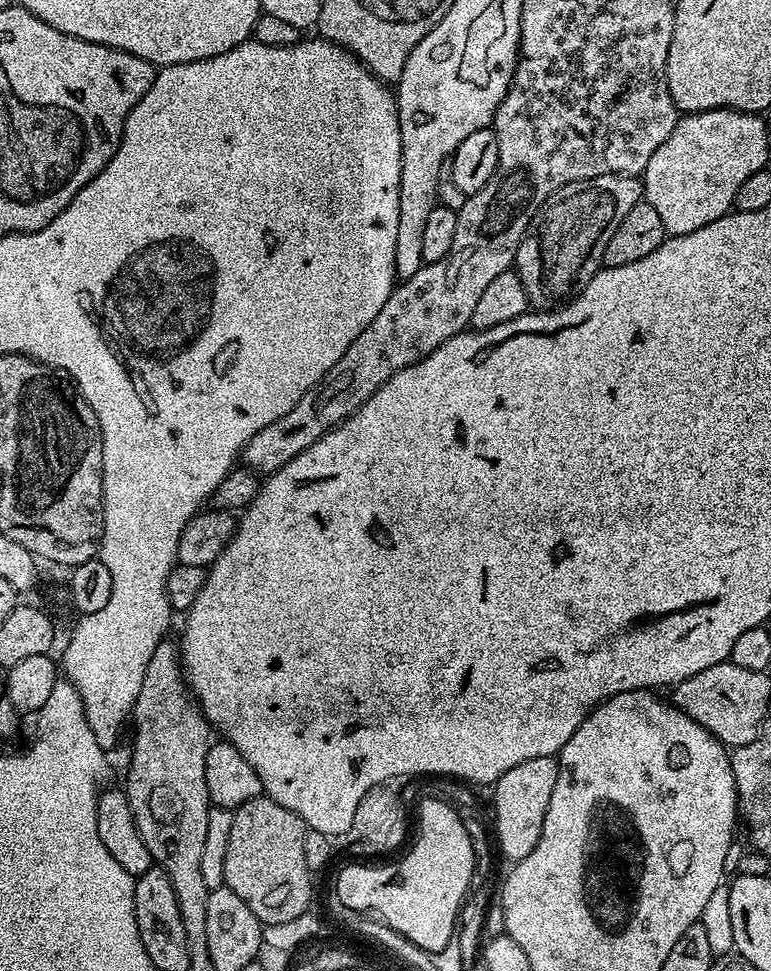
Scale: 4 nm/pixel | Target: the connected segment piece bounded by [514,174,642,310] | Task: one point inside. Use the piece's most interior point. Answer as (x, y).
(563, 247)

